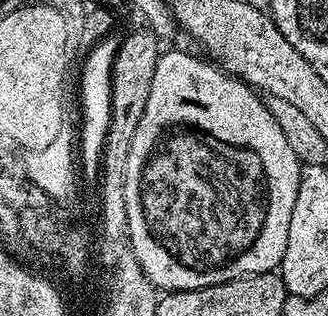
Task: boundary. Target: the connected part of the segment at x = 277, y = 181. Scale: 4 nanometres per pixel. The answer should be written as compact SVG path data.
M162 51L155 66L155 78L151 78L151 94L147 94L143 118L139 118L139 130L135 130L135 138L131 142L130 161L145 160L145 165L141 168L141 212L132 213L128 237L140 266L154 287L162 293L206 288L212 284L222 284L224 280L280 269L281 259L287 250L287 230L291 230L291 210L295 210L295 198L299 194L303 164L291 150L286 135L269 112L268 103L244 80L222 70L216 63L205 60L189 52Z

